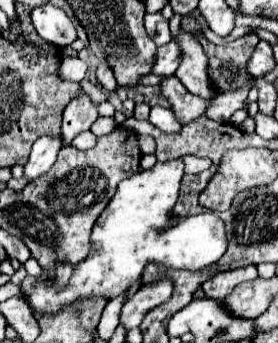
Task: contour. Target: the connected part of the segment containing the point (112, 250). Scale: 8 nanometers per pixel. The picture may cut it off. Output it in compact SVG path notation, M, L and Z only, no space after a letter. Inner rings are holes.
M177 158L173 162L157 162L151 170L141 170L133 178L119 182L113 198L107 208L97 218L91 232L91 252L83 262L71 264L57 260L51 270L45 270L41 276L25 276L21 282L21 296L27 300L29 308L35 314L59 314L63 308L81 302L81 300L113 300L137 282L147 264L159 264L175 270L197 272L215 264L227 250L225 222L215 212L203 212L203 218L183 218L173 214L173 206L179 194L179 182L183 176L183 162Z

